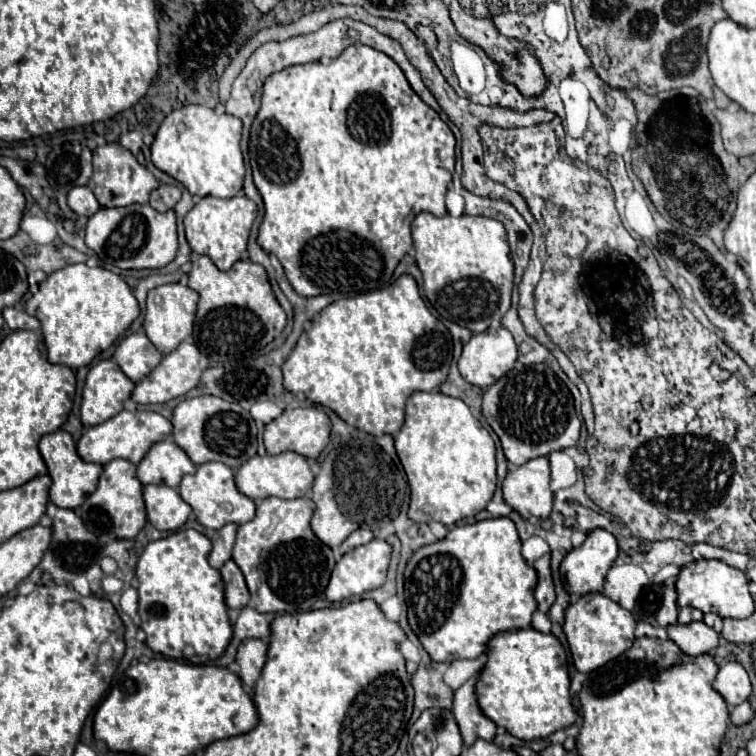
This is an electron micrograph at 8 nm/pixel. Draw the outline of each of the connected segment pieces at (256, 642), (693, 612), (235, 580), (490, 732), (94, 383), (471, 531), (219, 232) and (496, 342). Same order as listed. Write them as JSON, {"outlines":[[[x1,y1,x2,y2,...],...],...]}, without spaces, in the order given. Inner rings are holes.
{"outlines":[[[245,639,239,645,237,651,237,663,239,663,239,677,245,683,245,687,253,687,259,679,263,665,267,661,267,641,263,639]],[[681,607,679,609,679,623,685,625,685,623,691,623,691,621,699,621,703,619,703,613,697,611,695,607]],[[229,559,221,569,225,581,225,599,229,609,243,609,249,603,249,589,245,585,243,573,233,559]],[[479,673,473,675,467,683,463,683,455,691,455,701,453,701,453,715,461,729,461,737,465,745,473,745,479,737,483,737,485,741,491,741,497,731,497,725,489,717,485,717,483,711,479,709,477,693,475,693,477,679,479,679]],[[113,359,95,363,87,373,81,401,81,423,99,425,123,409,135,383,121,371]],[[509,517,461,525,437,543,425,545,411,557,405,569,405,601,409,625,417,633,421,645,433,661,477,659,485,655,487,643,493,635,511,629,529,629,531,615,537,609,533,589,537,585,537,571,521,555,521,539,515,523]],[[211,195,203,197,185,215,187,241,195,253,207,255,221,271,229,271,231,265,239,261,243,251,247,249,247,239,255,215,257,215,257,205,245,195,235,195,231,199,219,199]],[[489,327,483,333,473,333,463,347,459,371,465,381,485,389,499,381,517,361,517,345,505,327]]]}

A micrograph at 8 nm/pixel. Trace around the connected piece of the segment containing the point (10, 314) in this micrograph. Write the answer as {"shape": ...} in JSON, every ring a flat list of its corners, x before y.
{"shape":[[7,307,3,311,3,319,11,329,29,329,29,331,41,331,41,323,37,317,27,315,21,307]]}

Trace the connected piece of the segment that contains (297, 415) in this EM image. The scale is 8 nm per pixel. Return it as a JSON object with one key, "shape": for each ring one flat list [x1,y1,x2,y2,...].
{"shape":[[293,409,293,411,283,411,277,419,273,419,265,427,265,449,269,455,279,455,283,451,295,451,307,459,317,459,317,455,327,447,329,443,329,433,331,433,331,421,323,409]]}

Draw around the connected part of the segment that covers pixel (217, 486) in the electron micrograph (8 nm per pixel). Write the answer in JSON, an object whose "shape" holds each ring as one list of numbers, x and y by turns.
{"shape":[[203,463,193,475,185,475,179,485,179,495,193,507,197,521,211,529,221,529,227,523,243,525,255,517,255,503,235,485,235,473,225,463]]}

